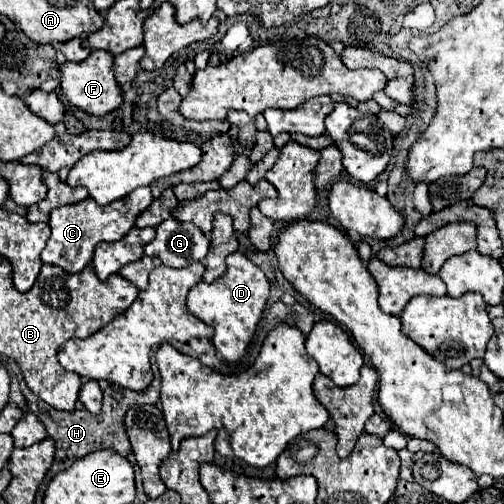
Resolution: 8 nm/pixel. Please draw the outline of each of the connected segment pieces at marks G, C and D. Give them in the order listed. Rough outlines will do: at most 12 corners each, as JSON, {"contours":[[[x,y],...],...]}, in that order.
{"contours":[[[166,219],[144,253],[166,267],[202,261],[210,241],[192,223]],[[150,187],[102,207],[50,211],[42,263],[80,273],[100,241],[118,241],[152,203]],[[240,251],[188,293],[192,315],[234,363],[256,331],[270,283]]]}

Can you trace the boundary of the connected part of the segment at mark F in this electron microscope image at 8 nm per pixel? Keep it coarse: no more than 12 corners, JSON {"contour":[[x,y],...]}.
{"contour":[[114,57],[58,65],[62,95],[92,115],[122,105]]}

